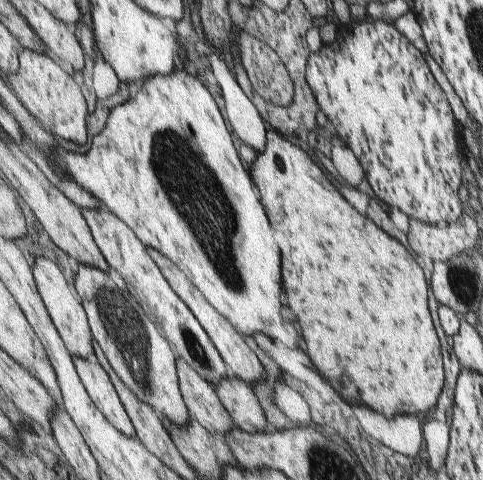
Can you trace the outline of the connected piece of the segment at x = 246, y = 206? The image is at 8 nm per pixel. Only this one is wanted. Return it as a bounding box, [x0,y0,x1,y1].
[56,66,301,347]

